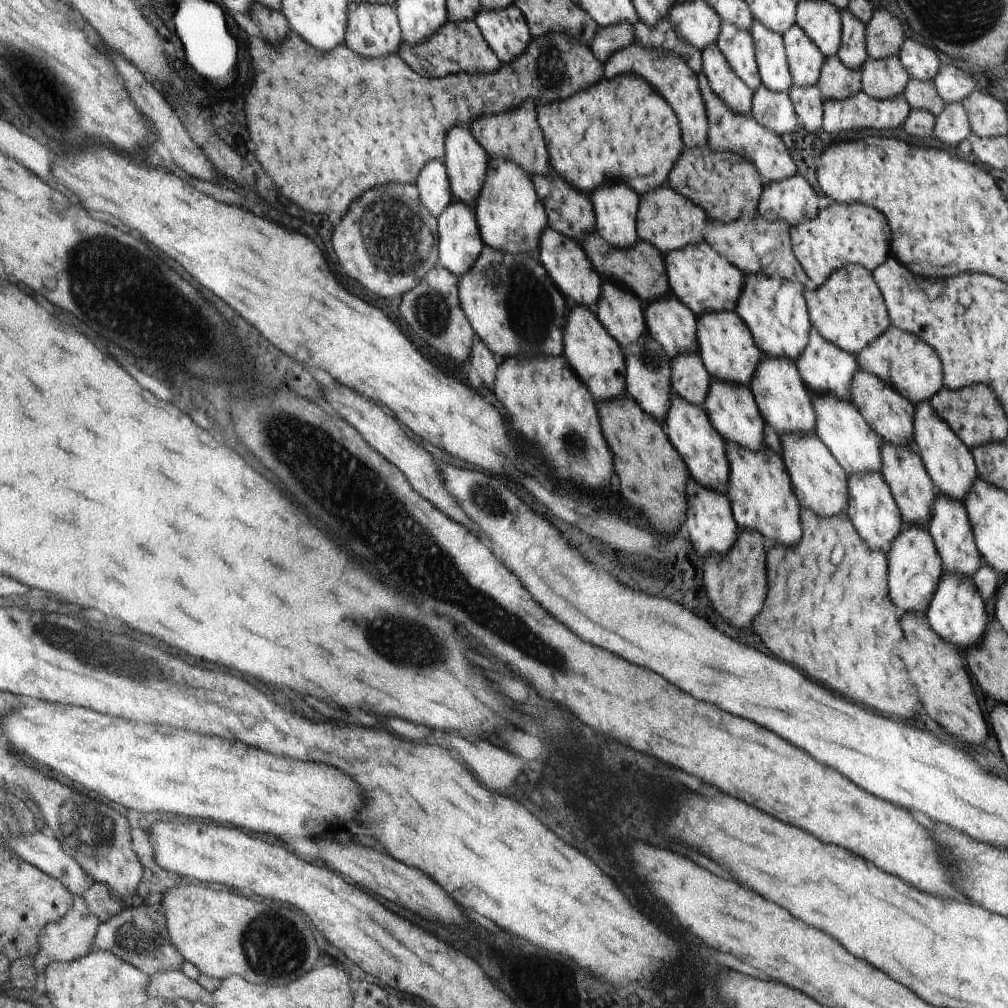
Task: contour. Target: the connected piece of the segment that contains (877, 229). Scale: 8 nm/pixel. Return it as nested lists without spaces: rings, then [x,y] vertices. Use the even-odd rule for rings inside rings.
[[[832,202],[814,220],[794,224],[794,250],[798,250],[802,269],[816,286],[825,285],[828,276],[840,266],[848,266],[848,262],[870,266],[870,270],[880,266],[890,254],[890,242],[888,220],[876,208],[864,204]]]

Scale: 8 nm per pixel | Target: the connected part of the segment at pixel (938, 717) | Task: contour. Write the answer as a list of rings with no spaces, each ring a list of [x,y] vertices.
[[[908,612],[904,614],[906,618],[906,642],[910,642],[910,646],[906,648],[906,670],[910,670],[910,678],[914,678],[914,682],[918,682],[918,694],[922,694],[922,708],[926,710],[926,714],[934,720],[940,722],[940,726],[944,726],[950,734],[966,740],[966,742],[974,742],[980,744],[984,738],[988,738],[990,732],[984,721],[980,706],[974,691],[974,686],[968,676],[966,660],[964,655],[954,646],[944,642],[932,628],[929,626],[929,620],[922,612]]]

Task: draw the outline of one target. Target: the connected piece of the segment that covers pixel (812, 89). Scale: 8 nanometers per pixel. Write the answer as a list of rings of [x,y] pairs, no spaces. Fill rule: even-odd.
[[[792,84],[789,98],[794,106],[798,122],[808,130],[823,128],[823,105],[825,100],[820,94],[818,86],[796,86]]]

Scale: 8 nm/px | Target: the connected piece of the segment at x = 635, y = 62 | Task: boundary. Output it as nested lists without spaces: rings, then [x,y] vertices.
[[[634,43],[628,48],[622,48],[622,51],[614,52],[610,60],[606,60],[604,77],[606,80],[624,74],[640,74],[662,98],[666,99],[670,108],[677,114],[678,122],[682,126],[682,138],[684,139],[685,150],[690,148],[700,148],[707,145],[708,120],[706,108],[703,105],[703,99],[700,95],[697,77],[690,66],[676,54],[668,54],[664,50],[650,50],[642,48]]]

